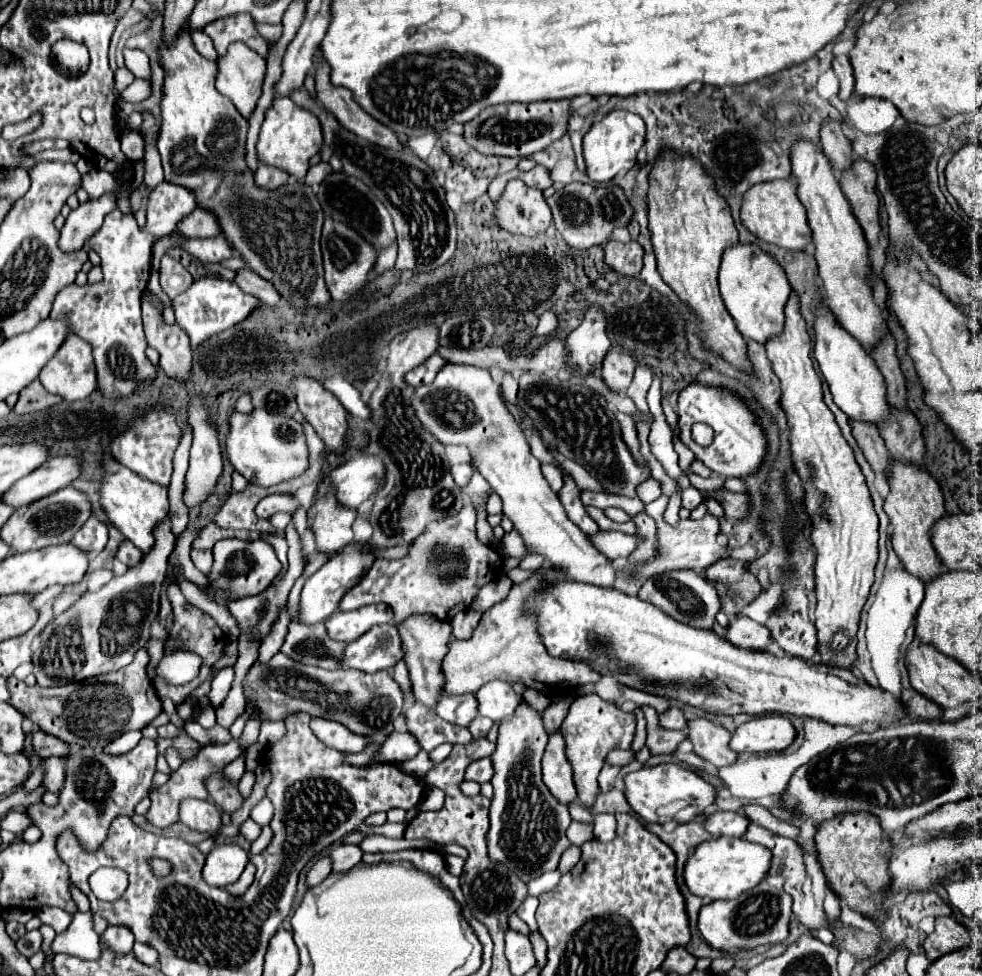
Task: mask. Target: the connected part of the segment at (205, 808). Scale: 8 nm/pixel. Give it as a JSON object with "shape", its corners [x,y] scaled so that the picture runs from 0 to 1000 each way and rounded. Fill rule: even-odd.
{"shape":[[[189,818],[189,820],[185,820],[181,834],[183,834],[185,844],[189,844],[196,850],[210,852],[210,855],[220,855],[226,844],[222,828],[210,820]]]}

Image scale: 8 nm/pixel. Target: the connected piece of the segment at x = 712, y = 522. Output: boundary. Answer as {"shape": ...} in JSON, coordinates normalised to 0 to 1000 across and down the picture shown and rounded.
{"shape":[[[673,507],[669,512],[658,517],[658,526],[664,531],[668,531],[668,570],[666,574],[654,576],[654,578],[642,578],[642,582],[637,586],[633,586],[635,590],[646,590],[650,594],[658,594],[670,586],[676,584],[686,584],[686,582],[705,582],[707,586],[715,586],[719,580],[727,578],[729,574],[733,574],[735,570],[739,570],[739,559],[735,559],[731,555],[731,533],[727,529],[717,529],[715,533],[692,533],[688,539],[682,539],[676,535],[675,527],[678,523],[681,509]]]}

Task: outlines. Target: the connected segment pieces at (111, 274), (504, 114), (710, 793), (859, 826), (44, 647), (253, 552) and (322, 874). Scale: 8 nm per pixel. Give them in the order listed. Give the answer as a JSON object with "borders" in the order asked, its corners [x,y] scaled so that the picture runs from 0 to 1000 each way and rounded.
{"borders":[[[[116,215],[106,223],[104,234],[92,244],[90,254],[98,256],[104,264],[104,270],[102,270],[104,287],[100,291],[86,291],[86,293],[71,291],[71,293],[63,295],[57,301],[51,324],[59,326],[59,328],[67,326],[71,332],[71,338],[94,355],[96,369],[98,369],[98,381],[100,381],[100,398],[104,400],[104,404],[110,408],[126,408],[126,406],[132,406],[143,393],[153,391],[159,383],[157,373],[147,363],[151,352],[149,352],[145,326],[143,326],[143,305],[145,305],[145,299],[149,297],[151,283],[153,283],[155,250],[149,246],[145,234],[138,230],[134,219],[124,219],[124,217]]],[[[552,102],[540,107],[507,107],[493,111],[483,123],[473,127],[475,145],[491,158],[503,160],[540,160],[554,154],[564,143],[576,137],[578,121],[582,119],[580,102]]],[[[670,783],[666,787],[654,787],[650,791],[642,791],[635,795],[637,803],[637,820],[644,830],[658,842],[676,844],[680,840],[688,840],[692,844],[707,840],[717,834],[721,826],[729,820],[729,807],[719,801],[711,791],[697,787],[692,783]]],[[[862,832],[831,846],[831,879],[843,902],[845,912],[862,922],[864,930],[876,934],[882,941],[898,943],[894,934],[898,932],[898,910],[906,906],[906,893],[902,881],[906,881],[908,865],[904,855],[894,844],[894,838],[882,832]]],[[[173,531],[159,541],[159,557],[145,578],[130,582],[126,590],[114,592],[96,609],[86,609],[75,621],[61,629],[43,648],[43,660],[35,668],[35,693],[41,703],[81,699],[92,693],[116,689],[130,682],[136,670],[153,654],[153,641],[163,625],[163,602],[169,592],[171,570],[179,549],[173,545]]],[[[222,553],[216,561],[218,578],[214,582],[212,600],[208,609],[212,609],[220,619],[234,619],[236,615],[259,611],[271,605],[281,588],[285,588],[285,576],[279,568],[279,561],[267,553],[248,555],[248,553]]],[[[326,879],[314,893],[314,908],[326,906],[336,893],[338,893],[338,881],[336,879]]]]}

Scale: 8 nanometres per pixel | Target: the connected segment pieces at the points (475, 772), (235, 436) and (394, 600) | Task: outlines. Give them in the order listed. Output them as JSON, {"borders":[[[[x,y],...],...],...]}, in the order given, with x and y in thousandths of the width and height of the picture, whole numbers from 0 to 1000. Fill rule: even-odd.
{"borders":[[[[489,777],[485,781],[481,781],[475,789],[475,799],[483,799],[483,801],[499,801],[499,797],[503,795],[501,789],[501,779],[499,777]]],[[[259,418],[255,424],[246,424],[246,422],[238,420],[232,432],[234,432],[234,443],[230,447],[232,471],[255,496],[279,498],[279,496],[285,496],[287,492],[295,492],[295,490],[308,486],[314,480],[314,461],[312,461],[308,434],[301,432],[299,428],[291,428],[291,426],[283,426],[283,424],[275,424],[271,420]]],[[[475,514],[464,529],[436,537],[434,545],[420,555],[411,572],[385,572],[377,586],[346,615],[346,625],[363,625],[375,619],[391,617],[399,621],[403,639],[422,629],[438,629],[450,637],[458,637],[464,627],[479,623],[493,598],[505,592],[509,578],[509,568],[501,559],[487,553],[485,525],[481,516]],[[444,582],[454,590],[446,588]]]]}

